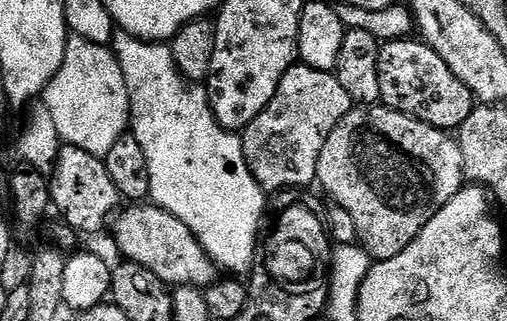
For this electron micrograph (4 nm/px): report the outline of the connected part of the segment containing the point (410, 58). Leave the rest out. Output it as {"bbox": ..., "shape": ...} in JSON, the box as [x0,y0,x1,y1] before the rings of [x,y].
{"bbox":[379,39,475,130],"shape":[[[402,39],[386,41],[379,51],[380,104],[386,109],[405,113],[436,129],[460,130],[461,125],[475,108],[475,98],[470,91],[443,63],[440,57],[424,40]]]}

